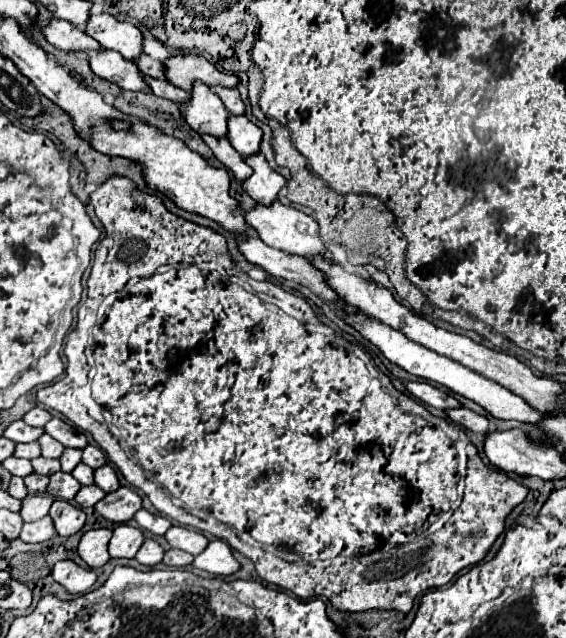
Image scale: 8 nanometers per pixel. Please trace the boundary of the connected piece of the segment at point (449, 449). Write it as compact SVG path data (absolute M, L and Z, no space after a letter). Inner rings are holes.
M112 177L104 185L100 185L90 195L90 199L96 209L96 217L102 221L106 229L106 237L98 243L94 251L96 257L92 265L92 275L88 279L88 301L78 307L78 325L74 331L70 331L64 347L64 353L68 357L66 375L64 379L42 387L38 391L38 403L52 407L54 411L60 411L78 429L88 431L106 451L108 459L122 471L122 475L132 485L142 489L162 515L186 527L194 527L212 533L218 539L224 539L232 549L240 551L242 555L254 561L256 571L264 581L290 589L292 593L304 599L326 597L332 603L332 607L340 611L394 609L400 613L410 613L414 599L420 593L450 583L462 569L480 563L488 555L490 547L504 531L506 517L512 513L516 505L520 505L526 499L528 489L522 483L510 479L506 473L486 467L461 426L432 415L422 403L396 391L388 376L382 374L380 379L380 373L372 373L366 365L368 359L364 351L348 343L334 329L320 323L304 299L282 291L270 281L266 283L252 281L244 271L236 269L236 265L232 263L226 239L222 235L214 233L208 227L200 227L196 223L172 215L164 207L158 195L148 195L138 191L138 187L134 187L134 183L126 177ZM134 275L138 277L150 275L150 277L130 281ZM290 315L294 315L294 319L302 319L302 323L314 323L314 325L298 327L298 323L294 323L294 331L290 331ZM80 339L82 343L86 343L82 345L84 353L82 357L80 357ZM422 533L425 543L427 540L430 541L424 545L424 553L422 547L418 547L412 551L410 557L410 545L406 543L410 543L414 537ZM338 549L342 549L342 555L332 557Z

